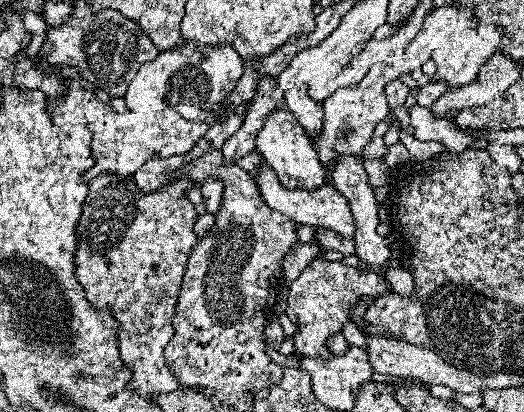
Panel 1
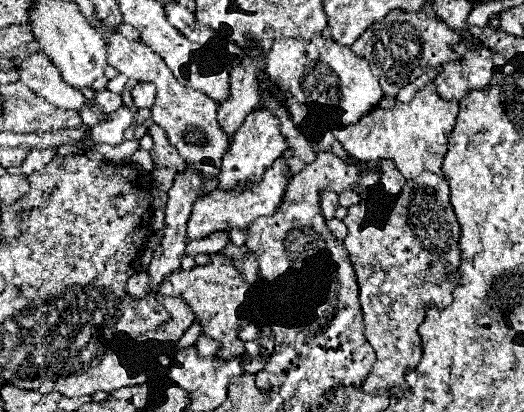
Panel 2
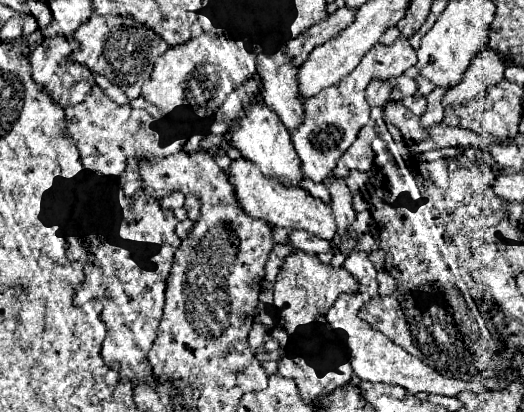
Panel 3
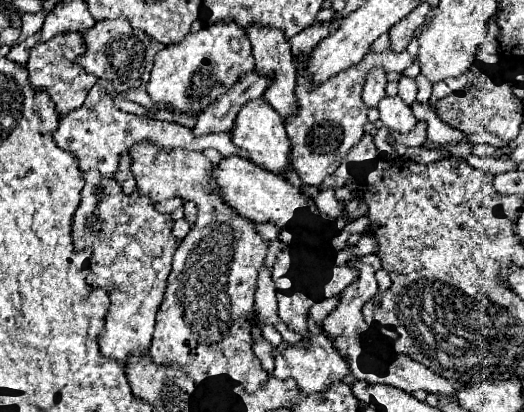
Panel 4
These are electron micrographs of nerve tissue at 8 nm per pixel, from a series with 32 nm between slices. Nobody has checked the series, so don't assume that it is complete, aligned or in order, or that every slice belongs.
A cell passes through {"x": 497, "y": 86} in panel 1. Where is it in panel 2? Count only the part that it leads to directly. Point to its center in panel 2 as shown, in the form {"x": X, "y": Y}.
{"x": 37, "y": 73}

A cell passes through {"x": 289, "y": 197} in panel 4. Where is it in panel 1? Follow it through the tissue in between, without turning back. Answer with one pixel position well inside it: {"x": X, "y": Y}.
{"x": 327, "y": 208}

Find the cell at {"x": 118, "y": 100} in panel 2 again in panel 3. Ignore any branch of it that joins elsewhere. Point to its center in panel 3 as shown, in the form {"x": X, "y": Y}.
{"x": 417, "y": 103}

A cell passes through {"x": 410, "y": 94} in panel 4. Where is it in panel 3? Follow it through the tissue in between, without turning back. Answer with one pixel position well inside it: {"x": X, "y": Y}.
{"x": 409, "y": 87}

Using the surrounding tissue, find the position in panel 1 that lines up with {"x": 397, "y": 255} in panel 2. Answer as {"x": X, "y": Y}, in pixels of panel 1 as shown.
{"x": 142, "y": 251}

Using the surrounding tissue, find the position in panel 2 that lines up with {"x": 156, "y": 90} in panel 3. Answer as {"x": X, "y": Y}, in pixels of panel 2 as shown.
{"x": 367, "y": 90}

